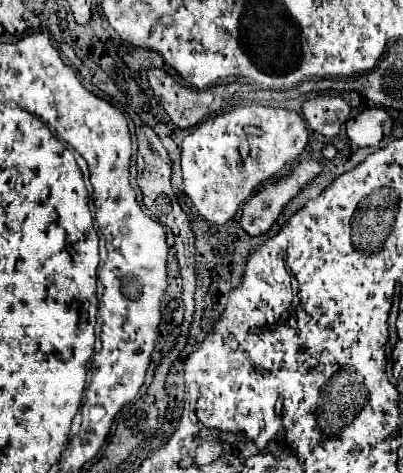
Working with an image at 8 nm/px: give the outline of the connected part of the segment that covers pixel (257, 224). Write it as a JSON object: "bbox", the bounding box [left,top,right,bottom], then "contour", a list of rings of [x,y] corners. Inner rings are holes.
{"bbox":[240,160,322,236],"contour":[[[302,160],[290,176],[276,184],[264,186],[258,194],[254,194],[242,210],[240,224],[250,236],[260,236],[270,230],[270,226],[280,216],[280,210],[284,204],[288,204],[290,198],[294,198],[310,180],[314,180],[322,172],[322,163],[312,160]]]}

